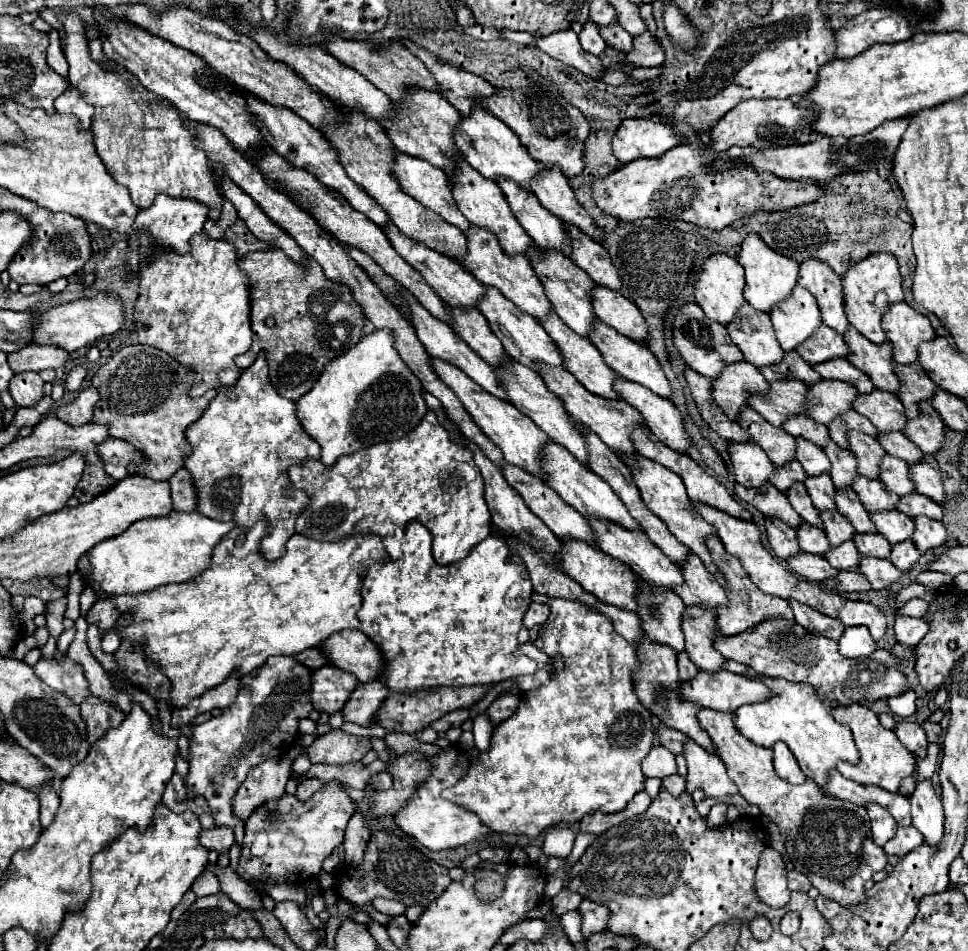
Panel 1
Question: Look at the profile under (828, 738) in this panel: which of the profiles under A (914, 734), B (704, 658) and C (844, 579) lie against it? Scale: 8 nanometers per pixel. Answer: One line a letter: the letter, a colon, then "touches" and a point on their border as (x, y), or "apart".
A: apart
B: apart
C: apart

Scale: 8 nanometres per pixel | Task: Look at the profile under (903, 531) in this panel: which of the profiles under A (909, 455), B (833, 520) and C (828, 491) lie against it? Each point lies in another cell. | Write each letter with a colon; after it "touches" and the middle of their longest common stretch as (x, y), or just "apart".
A: apart
B: apart
C: apart

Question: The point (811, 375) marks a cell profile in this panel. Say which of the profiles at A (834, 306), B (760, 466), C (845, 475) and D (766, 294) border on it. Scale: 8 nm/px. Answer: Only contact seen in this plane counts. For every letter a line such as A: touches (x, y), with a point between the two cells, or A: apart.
A: apart
B: apart
C: apart
D: apart

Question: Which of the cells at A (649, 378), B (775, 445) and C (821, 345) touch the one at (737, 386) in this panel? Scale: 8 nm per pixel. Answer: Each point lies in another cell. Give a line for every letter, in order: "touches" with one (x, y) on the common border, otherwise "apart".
A: apart
B: touches (740, 412)
C: apart

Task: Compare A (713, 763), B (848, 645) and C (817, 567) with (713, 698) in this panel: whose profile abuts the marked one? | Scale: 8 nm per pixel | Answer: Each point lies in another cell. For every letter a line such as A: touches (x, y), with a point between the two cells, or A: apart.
A: apart
B: apart
C: apart

